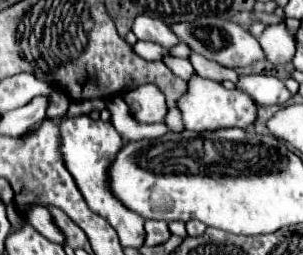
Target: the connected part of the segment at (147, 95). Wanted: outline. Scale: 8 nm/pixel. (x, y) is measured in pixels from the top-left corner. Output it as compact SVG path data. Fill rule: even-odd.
M141 85L133 91L123 93L123 101L129 105L129 111L139 123L161 123L167 105L163 93L155 85Z

